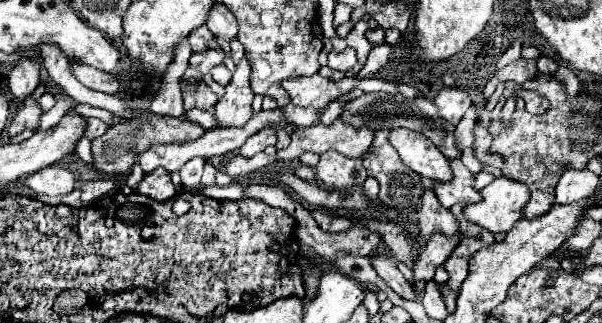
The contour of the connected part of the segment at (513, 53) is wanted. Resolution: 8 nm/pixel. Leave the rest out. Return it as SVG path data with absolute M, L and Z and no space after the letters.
M517 39L512 43L510 48L499 57L499 60L495 65L495 70L499 71L501 68L505 67L508 63L518 60L521 55L521 50L522 50L522 41Z

